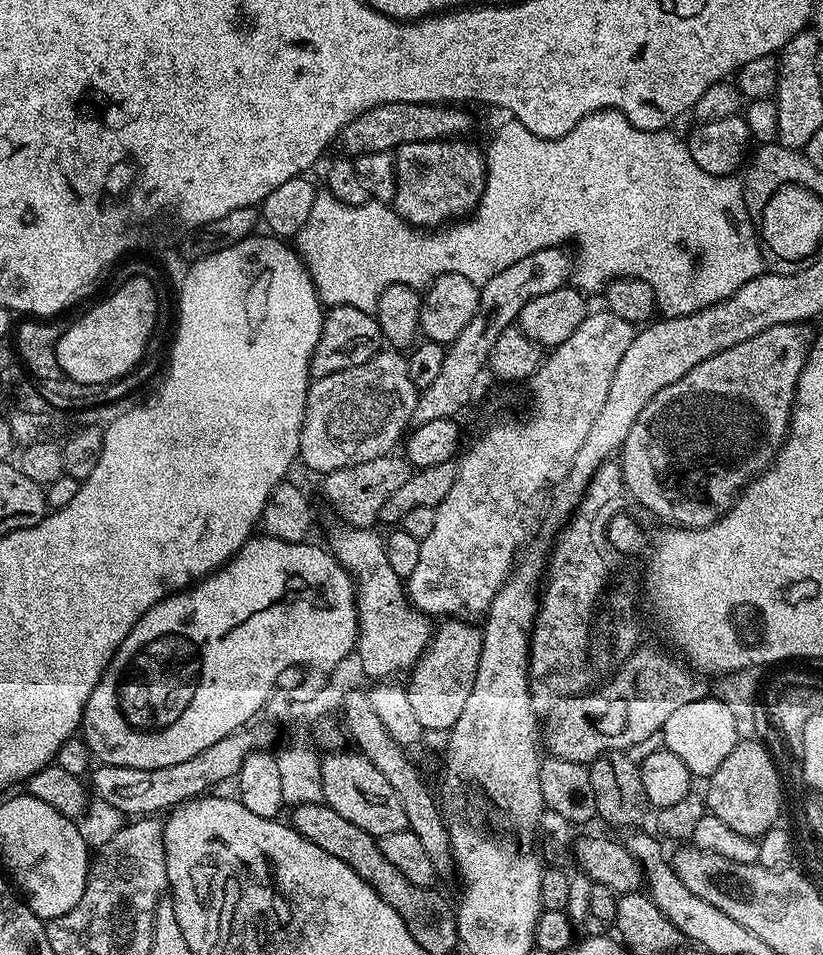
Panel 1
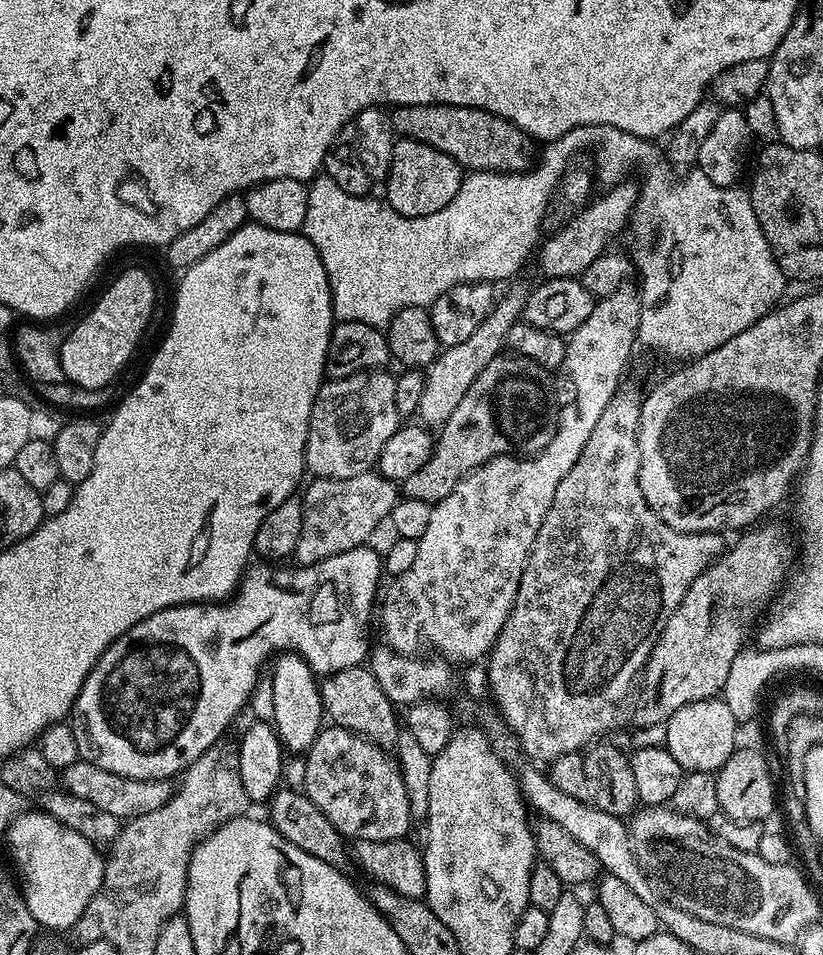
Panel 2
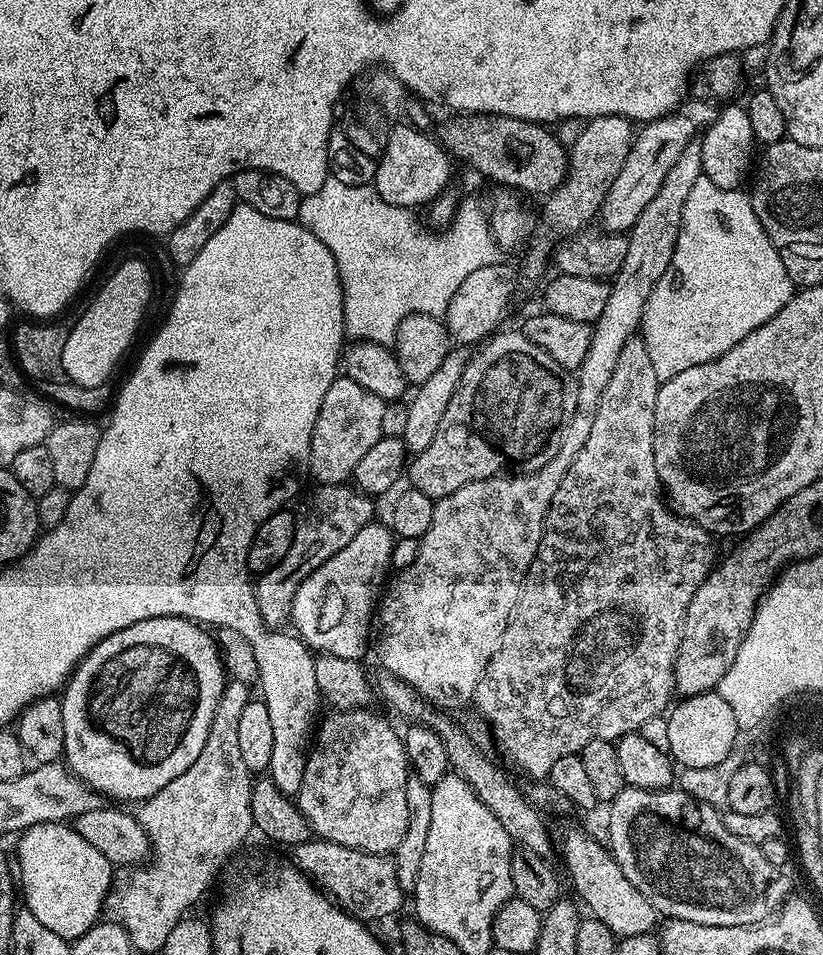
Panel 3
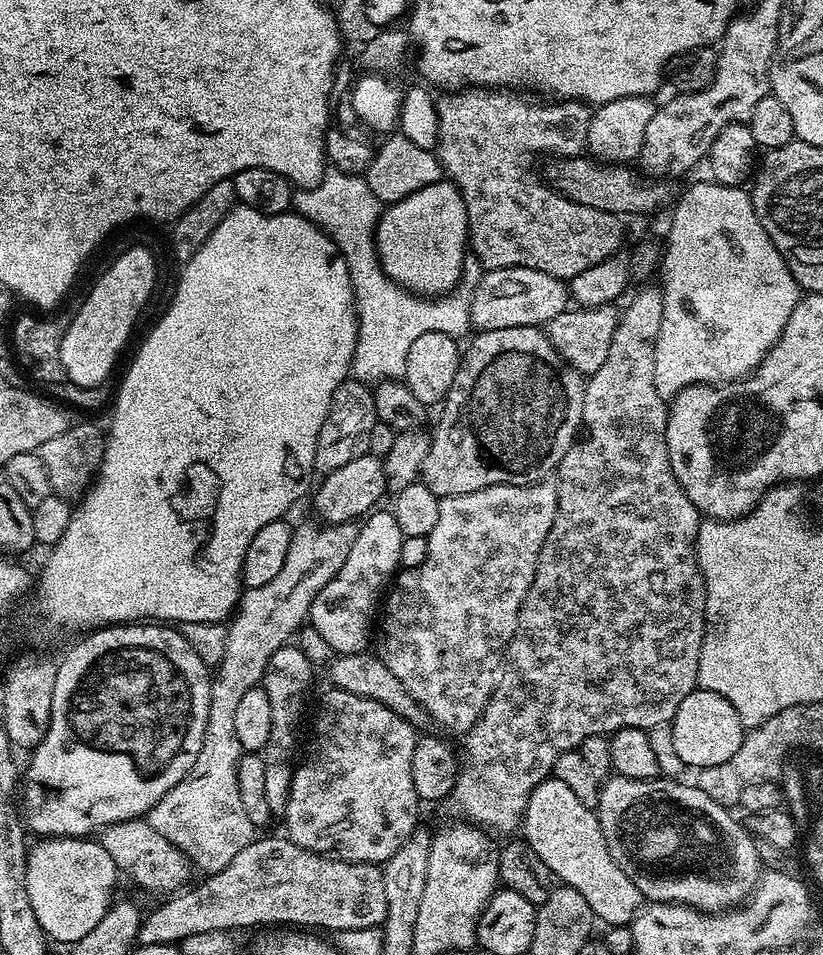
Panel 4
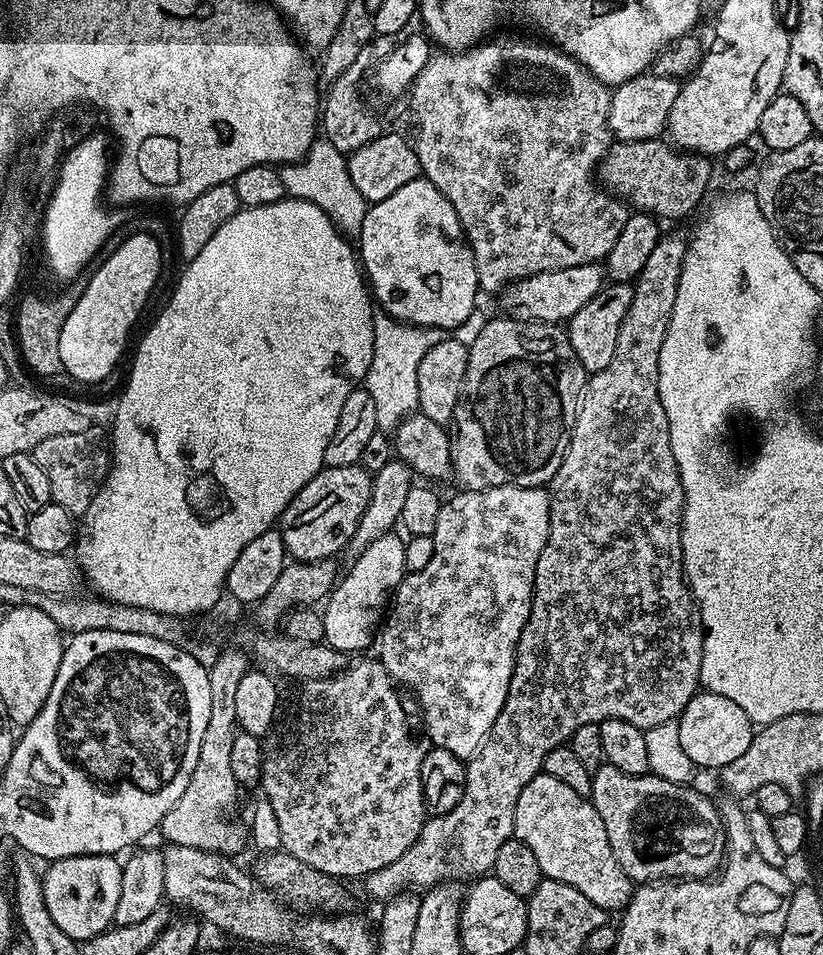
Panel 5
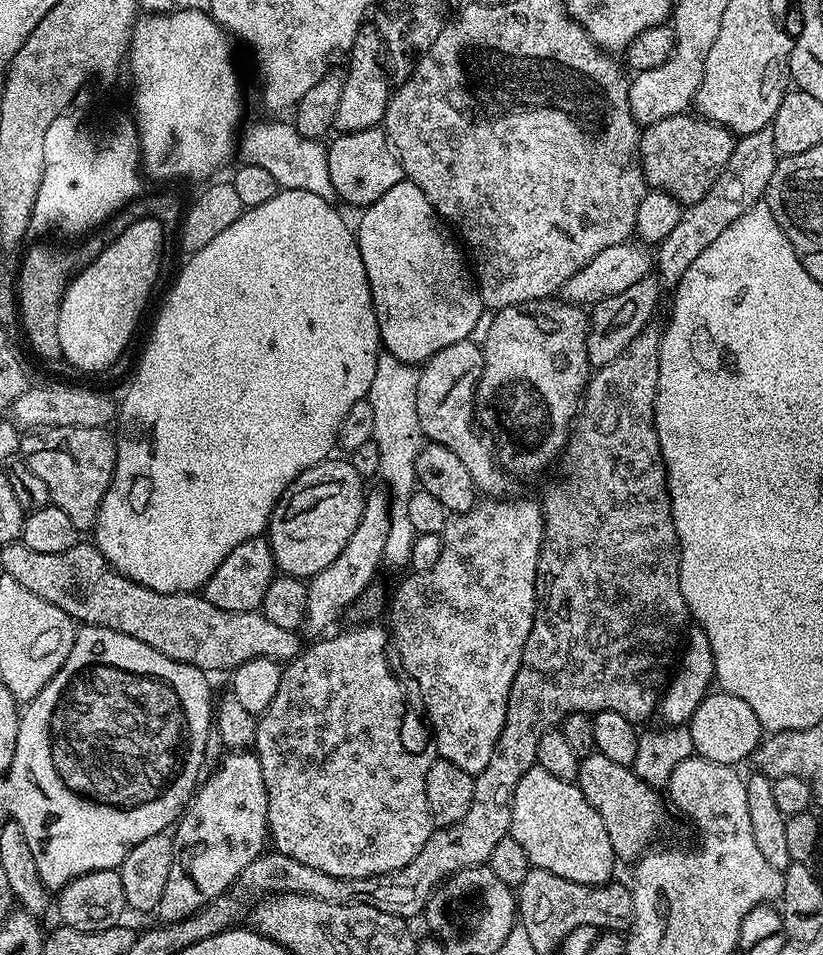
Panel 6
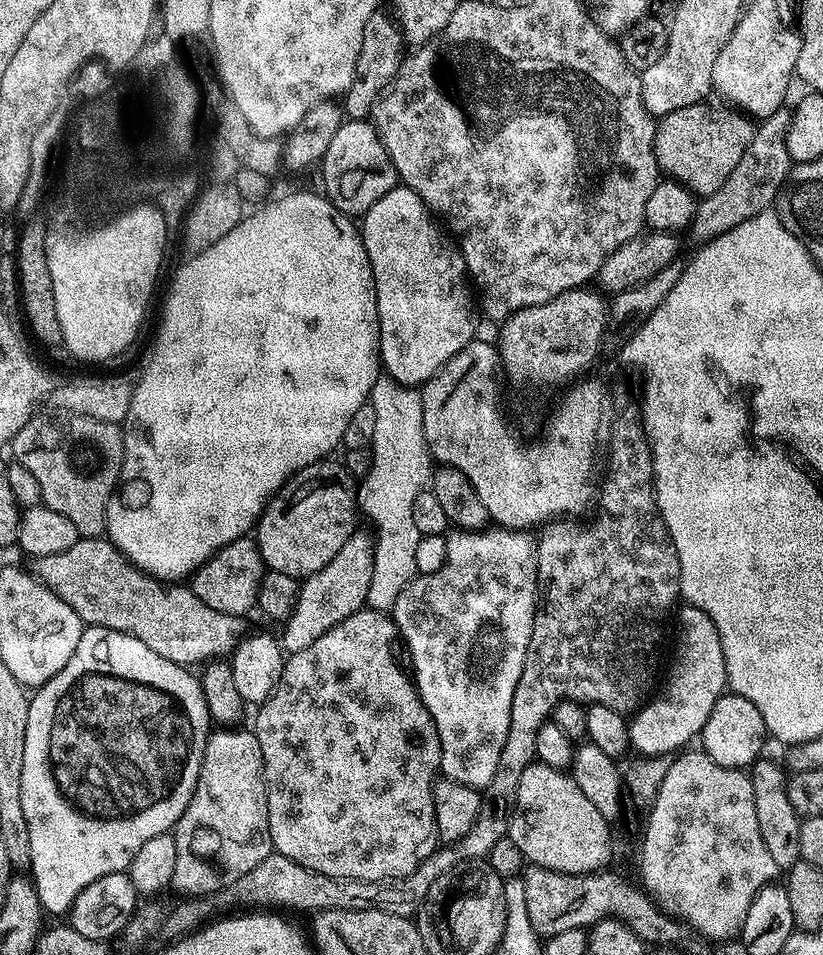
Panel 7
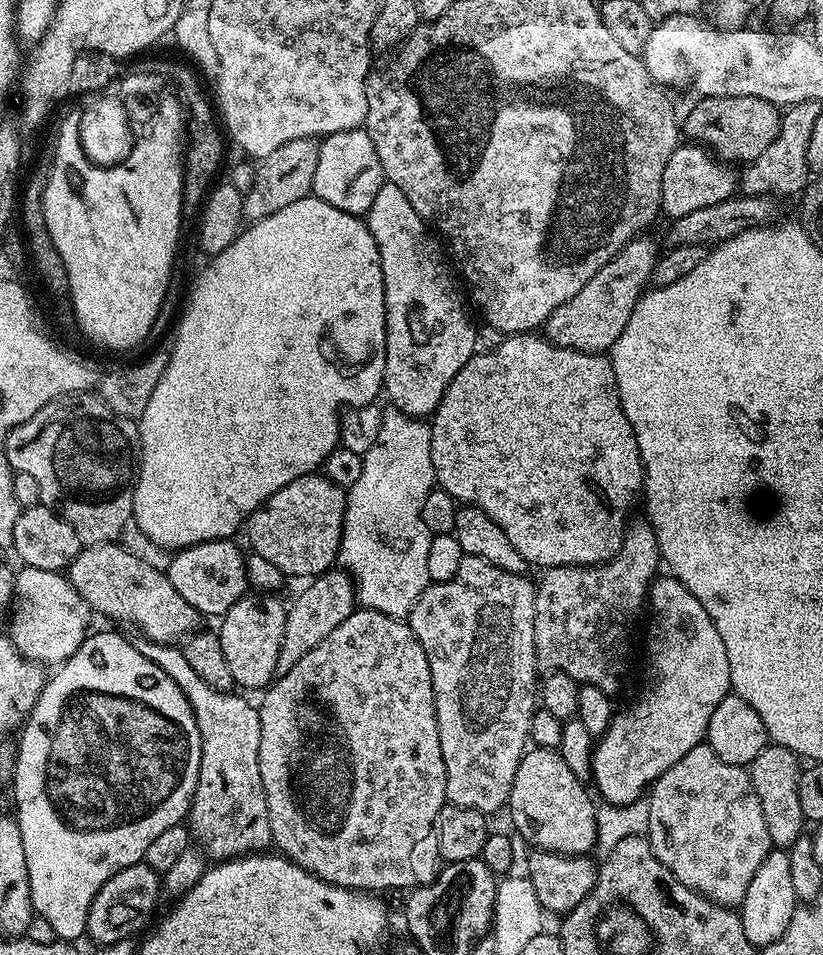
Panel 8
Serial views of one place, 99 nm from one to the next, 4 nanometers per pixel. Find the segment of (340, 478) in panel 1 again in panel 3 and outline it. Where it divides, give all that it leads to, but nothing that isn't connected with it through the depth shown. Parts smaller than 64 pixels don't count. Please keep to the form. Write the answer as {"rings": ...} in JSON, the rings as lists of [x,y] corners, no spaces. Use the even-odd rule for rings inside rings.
{"rings":[[[347,483],[321,484],[315,490],[317,492],[313,494],[312,501],[305,506],[304,513],[299,513],[294,530],[294,542],[286,558],[282,558],[282,562],[278,562],[274,570],[263,573],[255,581],[260,618],[269,626],[287,625],[292,614],[292,599],[294,594],[298,594],[298,588],[302,586],[304,579],[314,570],[318,570],[318,566],[334,558],[338,550],[350,546],[350,538],[354,538],[358,530],[373,523],[373,497]]]}

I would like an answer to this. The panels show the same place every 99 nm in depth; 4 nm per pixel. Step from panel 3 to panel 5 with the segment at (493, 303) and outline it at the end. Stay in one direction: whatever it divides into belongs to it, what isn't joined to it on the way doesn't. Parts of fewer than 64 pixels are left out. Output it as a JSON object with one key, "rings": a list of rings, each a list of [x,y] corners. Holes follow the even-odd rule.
{"rings":[[[599,263],[570,266],[562,270],[539,272],[527,276],[524,280],[517,280],[505,287],[499,293],[498,300],[504,307],[503,315],[513,320],[537,320],[547,324],[567,322],[590,298],[600,293],[606,284],[606,272]]]}

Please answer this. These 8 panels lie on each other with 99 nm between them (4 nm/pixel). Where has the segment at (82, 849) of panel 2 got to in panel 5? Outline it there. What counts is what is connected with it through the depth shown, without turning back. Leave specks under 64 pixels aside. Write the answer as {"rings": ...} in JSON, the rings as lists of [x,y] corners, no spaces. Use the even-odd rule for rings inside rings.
{"rings":[[[75,856],[51,861],[42,872],[44,901],[59,929],[73,934],[84,932],[83,937],[88,939],[111,927],[118,908],[122,868],[116,856]]]}

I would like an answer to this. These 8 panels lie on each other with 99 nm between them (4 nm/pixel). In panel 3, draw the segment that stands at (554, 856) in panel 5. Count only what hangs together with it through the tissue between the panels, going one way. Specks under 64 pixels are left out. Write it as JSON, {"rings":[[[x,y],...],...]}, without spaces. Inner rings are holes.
{"rings":[[[568,832],[561,844],[559,841],[558,848],[559,851],[560,848],[564,851],[564,860],[568,863],[568,876],[572,879],[577,894],[584,899],[583,907],[588,907],[592,911],[589,913],[595,919],[606,922],[606,926],[610,926],[617,938],[649,934],[657,927],[656,908],[650,906],[650,902],[646,902],[642,894],[638,894],[638,889],[628,881],[626,874],[622,874],[618,862],[614,862],[611,852],[601,841],[599,844],[594,837],[587,836],[584,832]]]}

